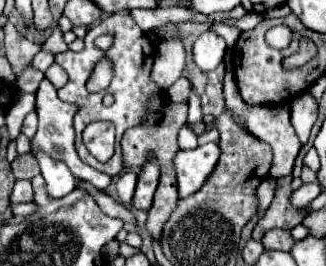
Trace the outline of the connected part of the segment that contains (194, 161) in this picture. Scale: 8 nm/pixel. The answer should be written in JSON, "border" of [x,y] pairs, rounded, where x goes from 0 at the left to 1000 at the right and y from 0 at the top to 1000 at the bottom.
{"border":[[[626,541],[595,564],[552,564],[534,594],[534,639],[540,639],[540,684],[546,684],[546,729],[552,744],[583,737],[601,722],[626,677],[650,654],[650,632],[663,624],[663,602],[675,594],[669,541]]]}

